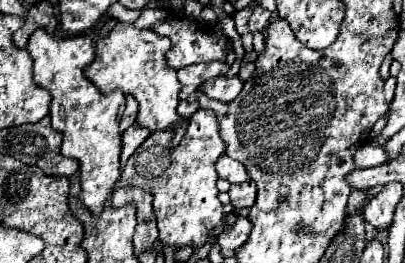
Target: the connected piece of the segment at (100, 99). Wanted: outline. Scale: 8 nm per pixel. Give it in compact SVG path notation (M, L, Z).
M38 27L38 31L30 35L26 49L34 61L34 83L52 93L52 127L64 133L60 153L78 161L82 203L94 217L98 217L110 201L120 175L118 159L122 143L118 119L124 111L124 95L120 91L114 91L114 95L102 95L98 87L86 79L84 71L94 61L94 45L86 35L54 39L42 27Z

